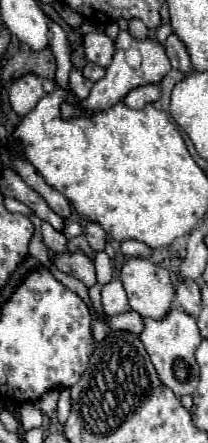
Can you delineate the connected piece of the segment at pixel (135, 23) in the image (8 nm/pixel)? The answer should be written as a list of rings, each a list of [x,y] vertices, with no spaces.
[[[129,20],[129,34],[135,38],[135,40],[145,40],[149,36],[149,30],[147,26],[141,22],[141,20]]]

